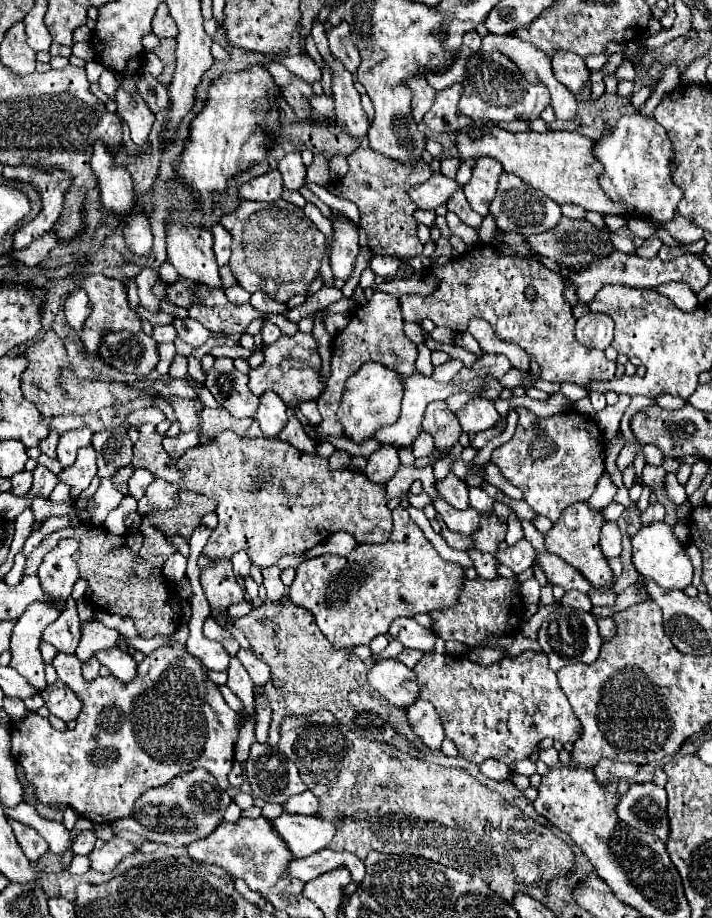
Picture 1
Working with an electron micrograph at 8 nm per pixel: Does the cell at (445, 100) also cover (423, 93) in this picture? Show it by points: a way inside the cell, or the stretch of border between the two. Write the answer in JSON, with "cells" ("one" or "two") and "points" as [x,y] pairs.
{"cells":"two","points":[[422,125],[424,115],[432,108],[433,98],[436,98],[437,92]]}

